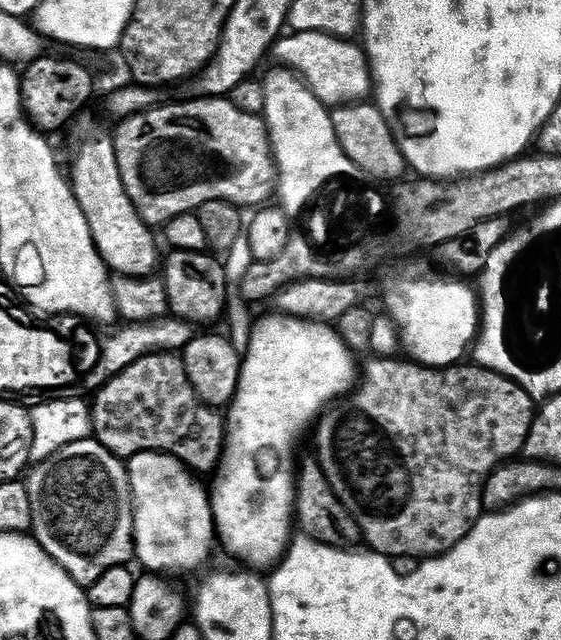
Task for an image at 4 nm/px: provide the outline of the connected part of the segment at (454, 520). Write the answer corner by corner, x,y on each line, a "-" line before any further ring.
374,358
374,363
369,367
369,376
365,379
365,385
356,388
357,396
350,403
345,403
341,411
330,410
320,422
321,433
317,437
317,443
321,446
319,462
323,473
329,476
329,484
339,501
357,518
361,526
361,534
366,544
370,543
372,550
378,555
394,557
402,555
405,559
435,559
439,555
446,555
463,537
467,537
470,527
481,518
483,508
481,498
485,483
489,475
503,463
516,460
522,454
524,443
531,433
533,418
535,416
534,396
505,375
498,371
490,371
488,367
472,365
454,365
451,367
423,367
420,363
406,361
400,363
400,358

